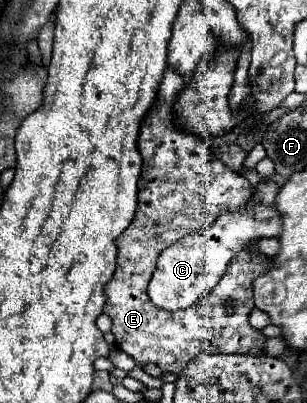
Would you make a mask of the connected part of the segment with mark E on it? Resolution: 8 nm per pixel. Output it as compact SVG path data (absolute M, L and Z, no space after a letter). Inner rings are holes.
M165 69L165 77L159 85L157 91L157 99L153 101L151 109L147 111L147 115L141 121L141 129L139 129L139 137L137 137L137 149L143 157L143 167L141 167L141 179L139 179L139 193L137 193L137 211L133 221L129 223L129 227L117 237L117 269L115 275L111 277L111 281L105 285L105 307L103 313L111 317L113 321L113 335L115 335L115 343L121 351L125 351L127 355L131 355L135 361L139 363L157 363L163 373L175 373L179 375L181 369L199 353L241 353L241 355L263 355L263 345L265 345L265 337L253 329L249 325L249 313L255 307L253 305L253 295L249 289L249 281L245 281L245 287L241 283L241 279L251 279L251 287L253 287L253 279L257 279L257 275L265 273L269 267L269 259L261 253L251 253L247 249L237 253L237 271L227 271L229 275L223 279L229 279L229 289L221 287L215 289L209 297L215 295L215 299L207 299L197 303L197 307L187 307L185 311L165 311L155 307L149 301L147 295L147 285L149 279L157 267L157 257L161 255L161 251L165 247L169 247L171 243L177 243L181 237L185 237L191 231L197 231L199 227L209 227L221 213L225 211L235 211L239 207L245 207L245 203L249 201L249 197L253 195L253 187L251 183L241 175L231 171L225 163L221 163L207 147L207 143L197 137L197 135L187 135L185 131L179 131L173 121L171 121L171 113L173 111L173 101L177 99L177 95L181 93L185 85L185 79L181 75L177 75L173 69ZM227 295L233 301L235 311L227 313Z

